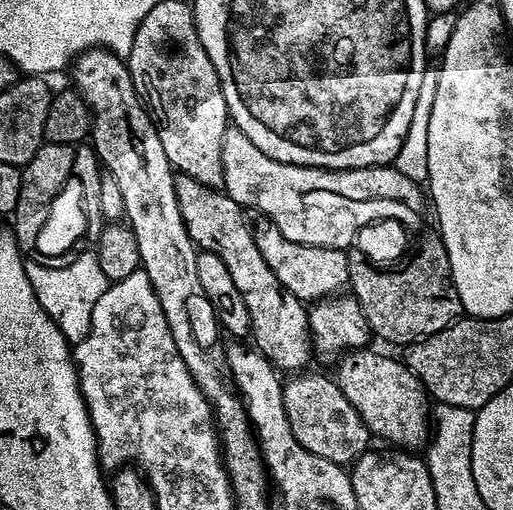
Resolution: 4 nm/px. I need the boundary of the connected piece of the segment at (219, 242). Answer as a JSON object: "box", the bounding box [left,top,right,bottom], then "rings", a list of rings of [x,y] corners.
{"box":[173,172,314,374],"rings":[[[177,172],[173,181],[179,214],[183,218],[187,234],[200,251],[217,254],[223,260],[223,266],[227,266],[231,279],[235,281],[235,286],[247,305],[247,314],[251,314],[249,331],[256,351],[266,356],[270,364],[282,373],[297,374],[308,369],[309,356],[312,357],[314,351],[306,305],[295,298],[295,294],[291,294],[291,290],[287,290],[283,282],[279,282],[279,278],[275,278],[271,266],[267,266],[263,254],[259,254],[251,220],[245,217],[248,216],[246,209],[236,204],[224,190],[203,186],[203,182],[195,182],[195,178],[182,172]]]}

